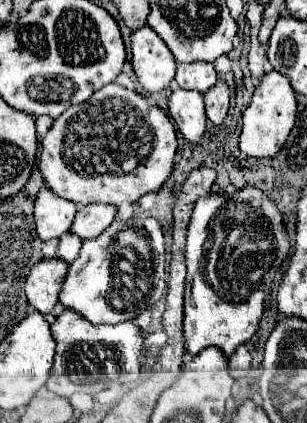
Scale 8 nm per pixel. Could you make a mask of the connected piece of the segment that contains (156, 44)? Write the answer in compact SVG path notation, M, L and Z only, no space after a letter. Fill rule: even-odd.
M150 26L132 34L132 66L138 82L148 92L162 92L176 72L176 60Z

